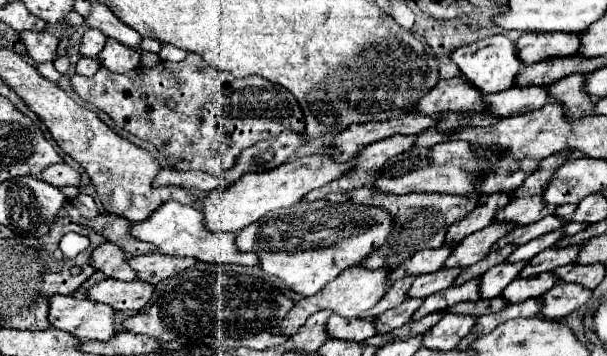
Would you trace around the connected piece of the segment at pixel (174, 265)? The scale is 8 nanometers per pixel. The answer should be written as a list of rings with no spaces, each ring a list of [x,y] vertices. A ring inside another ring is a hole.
[[[149,253],[149,255],[139,255],[139,257],[129,257],[127,263],[131,269],[137,271],[139,281],[147,281],[157,285],[159,281],[185,271],[187,267],[193,267],[197,261],[189,257],[169,257],[161,253]]]

